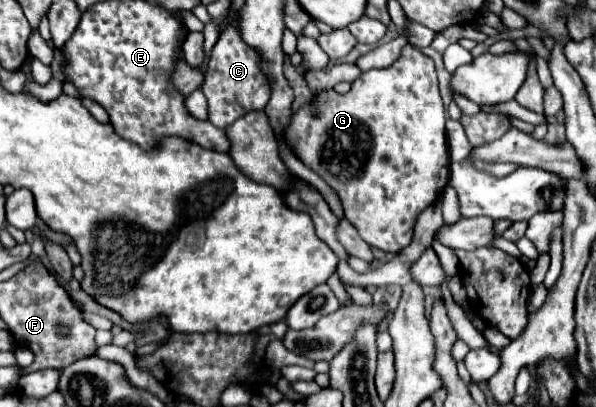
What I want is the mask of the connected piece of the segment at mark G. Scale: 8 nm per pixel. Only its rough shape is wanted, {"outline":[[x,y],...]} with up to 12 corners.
{"outline":[[407,44],[293,112],[293,154],[397,254],[449,182],[433,60]]}

